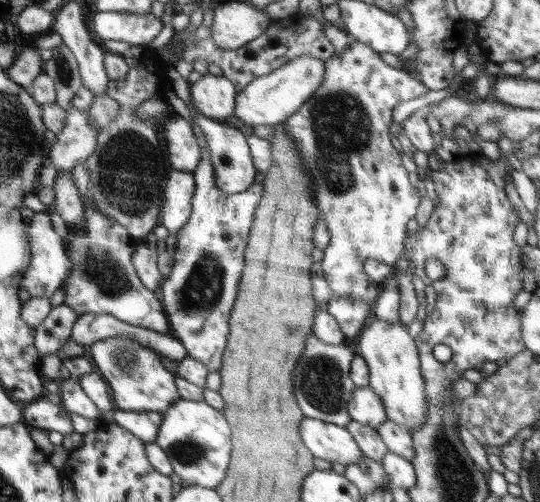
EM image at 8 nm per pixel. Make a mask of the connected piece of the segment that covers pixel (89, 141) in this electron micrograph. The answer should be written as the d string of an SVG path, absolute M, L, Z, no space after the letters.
M71 109L64 129L56 135L56 142L48 145L49 165L57 170L72 170L78 163L86 161L96 149L98 132L90 125L86 110Z

